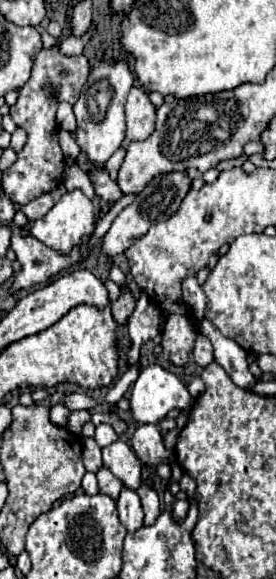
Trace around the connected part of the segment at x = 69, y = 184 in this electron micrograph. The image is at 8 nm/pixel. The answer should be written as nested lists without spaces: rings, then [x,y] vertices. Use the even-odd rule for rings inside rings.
[[[70,162],[70,164],[66,166],[66,172],[64,172],[64,186],[66,186],[68,190],[76,190],[76,188],[82,190],[90,200],[98,198],[96,192],[94,192],[94,186],[90,184],[88,174],[84,174],[84,172],[78,168],[78,164],[74,164],[74,162]]]

